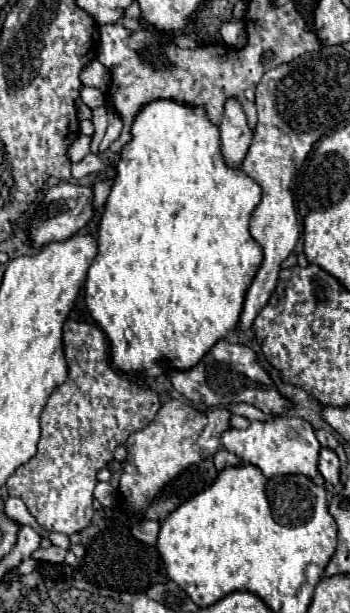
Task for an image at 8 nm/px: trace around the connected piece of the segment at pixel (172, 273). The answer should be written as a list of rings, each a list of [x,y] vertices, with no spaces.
[[[154,99],[138,111],[138,115],[132,123],[130,135],[132,135],[132,139],[122,147],[120,159],[114,167],[116,177],[112,181],[110,195],[104,205],[104,213],[100,217],[98,233],[96,233],[98,253],[88,267],[84,291],[86,291],[86,305],[90,309],[90,315],[102,327],[102,331],[106,333],[106,337],[110,341],[114,367],[118,367],[122,371],[144,371],[144,373],[156,377],[156,375],[164,373],[162,363],[160,363],[162,357],[168,359],[170,367],[174,367],[174,369],[190,369],[204,357],[206,351],[210,351],[210,347],[218,339],[226,337],[230,331],[236,329],[238,315],[240,315],[242,303],[244,303],[246,287],[250,285],[250,279],[254,277],[254,271],[258,269],[258,263],[262,261],[262,249],[258,247],[258,243],[254,243],[254,239],[248,233],[248,221],[250,221],[254,209],[258,207],[258,203],[262,201],[262,187],[254,179],[250,179],[240,167],[226,165],[222,149],[220,149],[220,129],[218,129],[218,125],[214,125],[208,119],[206,109],[202,105],[190,107],[190,105],[178,103],[174,99]]]

